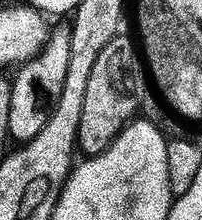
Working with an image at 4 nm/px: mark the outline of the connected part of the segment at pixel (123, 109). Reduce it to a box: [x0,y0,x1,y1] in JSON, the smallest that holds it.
[77,39,148,158]

